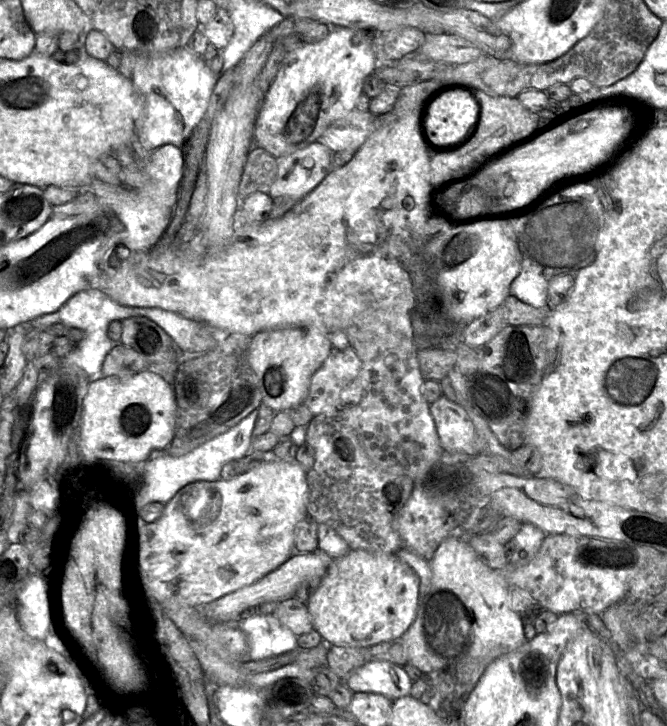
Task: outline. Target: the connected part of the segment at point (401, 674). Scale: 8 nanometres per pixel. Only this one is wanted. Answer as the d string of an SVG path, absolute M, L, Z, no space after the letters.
M389 661L363 664L349 674L346 683L353 693L377 693L392 701L409 695L413 684L404 666Z

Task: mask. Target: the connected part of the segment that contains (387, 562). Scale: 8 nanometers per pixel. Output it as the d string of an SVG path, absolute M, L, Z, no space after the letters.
M350 550L344 556L334 558L327 574L315 588L310 597L307 608L312 620L313 628L321 635L323 642L330 646L346 647L371 647L381 642L399 639L412 625L417 611L420 597L420 578L417 573L405 562L397 557L397 554L373 553L366 550Z

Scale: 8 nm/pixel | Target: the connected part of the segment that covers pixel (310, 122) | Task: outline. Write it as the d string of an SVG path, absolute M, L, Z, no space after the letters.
M332 27L323 40L288 52L260 105L254 145L279 158L316 142L330 124L356 109L364 81L377 67L371 30Z

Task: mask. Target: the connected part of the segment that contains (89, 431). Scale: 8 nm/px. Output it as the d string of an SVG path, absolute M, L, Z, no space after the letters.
M149 369L141 371L132 377L102 376L97 380L91 381L84 398L80 418L80 458L95 463L108 463L108 461L139 462L148 460L151 454L165 450L164 448L172 443L172 422L175 410L177 410L177 404L173 386Z

